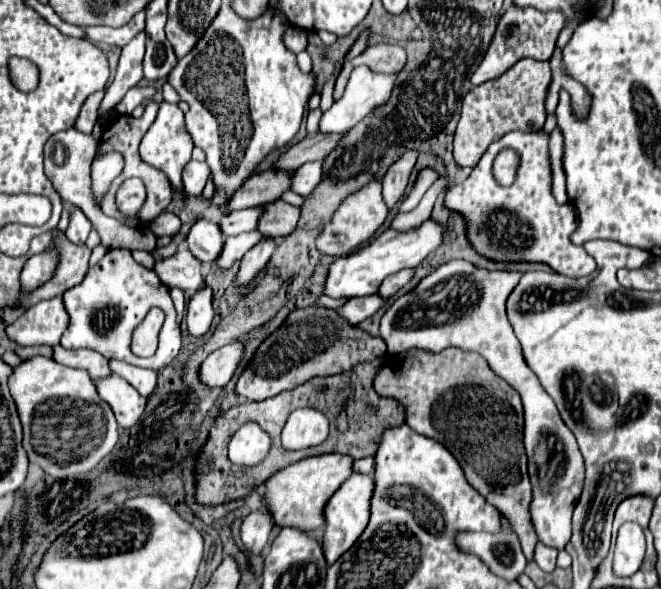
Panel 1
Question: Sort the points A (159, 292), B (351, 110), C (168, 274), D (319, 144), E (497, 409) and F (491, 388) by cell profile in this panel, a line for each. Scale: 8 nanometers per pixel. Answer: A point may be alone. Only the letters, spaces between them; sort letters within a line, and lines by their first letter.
A
B
C
D
E F

